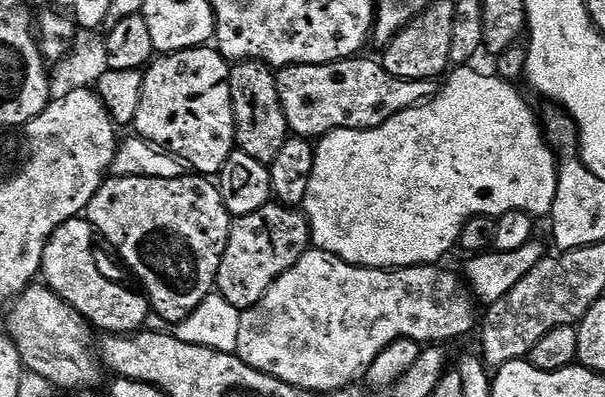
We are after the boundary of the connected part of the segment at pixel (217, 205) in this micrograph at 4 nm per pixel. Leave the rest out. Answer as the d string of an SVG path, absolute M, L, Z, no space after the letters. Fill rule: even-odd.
M187 173L175 179L157 179L156 177L110 177L100 185L100 189L92 197L90 204L86 206L84 215L85 218L89 219L92 226L94 226L95 232L97 232L101 238L103 235L103 237L118 250L119 257L130 266L131 273L142 282L142 284L140 284L141 290L144 292L146 298L150 300L153 314L162 317L167 325L177 325L184 322L185 319L201 305L201 302L208 298L215 290L218 281L220 261L224 257L224 249L228 245L232 216L228 213L228 209L220 197L217 186L215 186L209 178L197 173Z

